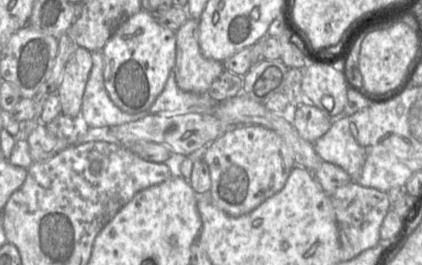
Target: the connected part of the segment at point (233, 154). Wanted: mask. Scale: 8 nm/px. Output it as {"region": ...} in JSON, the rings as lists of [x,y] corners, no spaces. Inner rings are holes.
{"region":[[[260,125],[230,127],[204,148],[203,159],[211,177],[208,197],[217,208],[232,217],[251,212],[279,192],[295,166],[286,142],[274,131]]]}

